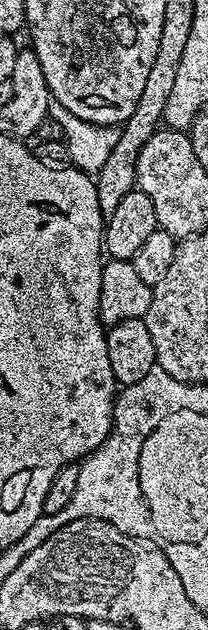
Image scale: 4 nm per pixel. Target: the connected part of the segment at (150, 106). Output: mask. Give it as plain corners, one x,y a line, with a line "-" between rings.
168,54
162,59
154,59
154,65
151,66
150,74
146,79
142,97
139,98
134,113
123,124
118,142
116,142
110,156
108,156
104,167
96,175
95,184
99,197
99,207
106,217
112,215
126,193
137,186
136,169
140,151
161,126
167,114
170,95
178,75
175,71
172,71
172,67
168,67

